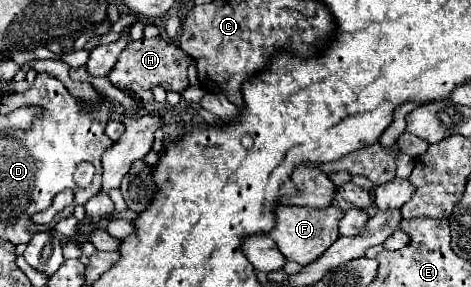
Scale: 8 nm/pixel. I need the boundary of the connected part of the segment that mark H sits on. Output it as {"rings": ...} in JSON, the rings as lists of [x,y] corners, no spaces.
{"rings":[[[143,37],[139,41],[131,41],[131,45],[127,45],[127,49],[123,49],[123,53],[119,55],[119,59],[115,63],[115,69],[107,77],[119,89],[141,95],[143,105],[147,105],[153,101],[151,87],[155,87],[155,85],[161,85],[167,91],[183,93],[189,85],[187,65],[189,65],[189,55],[183,49],[179,49],[175,43],[169,43],[161,37],[157,37],[157,39]]]}

